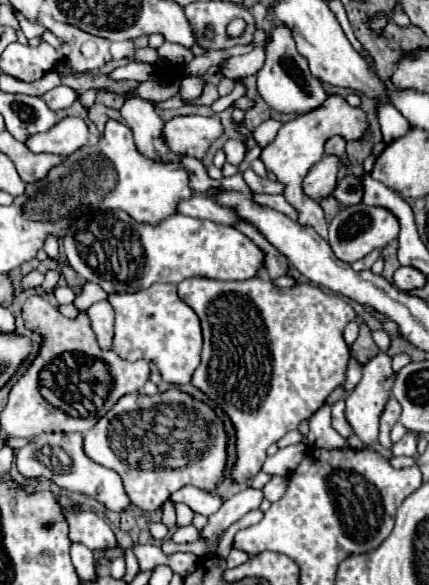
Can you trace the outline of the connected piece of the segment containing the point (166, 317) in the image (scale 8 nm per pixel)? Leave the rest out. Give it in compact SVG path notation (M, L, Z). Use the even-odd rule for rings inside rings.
M155 283L135 293L109 295L115 309L113 351L127 361L149 359L157 365L161 377L171 385L185 385L201 359L201 327L195 311L177 297L175 283Z

